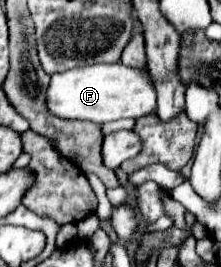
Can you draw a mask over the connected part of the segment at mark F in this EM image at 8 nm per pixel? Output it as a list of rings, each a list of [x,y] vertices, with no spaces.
[[[121,62],[93,64],[53,74],[51,86],[47,90],[47,106],[49,112],[61,118],[79,118],[91,120],[95,124],[107,124],[121,118],[141,118],[153,114],[157,108],[157,90],[145,68],[129,68]]]

